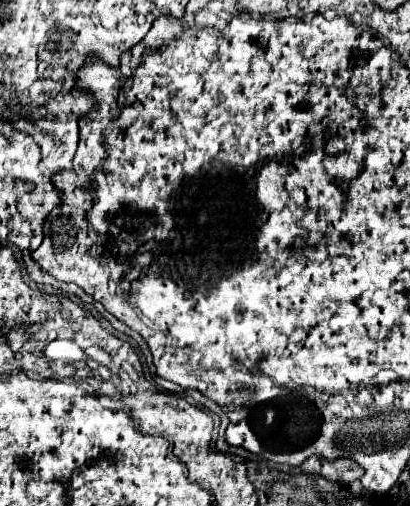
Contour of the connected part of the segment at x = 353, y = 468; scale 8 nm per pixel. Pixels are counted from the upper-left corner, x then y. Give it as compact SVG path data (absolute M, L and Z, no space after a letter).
M313 455L307 459L307 471L305 473L319 473L331 481L337 481L337 483L353 483L353 481L361 479L365 471L357 461L347 459L347 457L329 461L325 457Z

